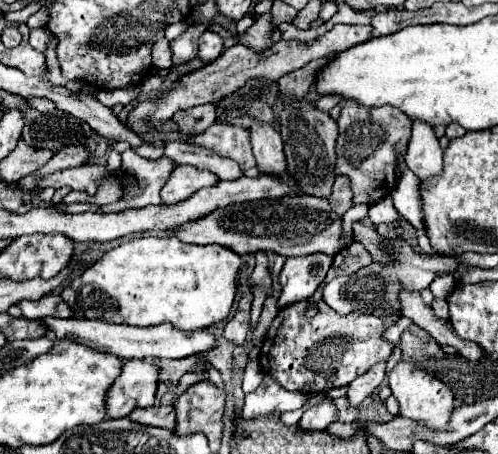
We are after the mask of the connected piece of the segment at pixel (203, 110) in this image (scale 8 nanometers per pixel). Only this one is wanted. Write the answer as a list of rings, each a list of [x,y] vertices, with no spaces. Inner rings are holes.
[[[203,104],[199,108],[189,108],[183,112],[175,112],[173,120],[183,134],[201,134],[205,132],[217,118],[215,104]]]

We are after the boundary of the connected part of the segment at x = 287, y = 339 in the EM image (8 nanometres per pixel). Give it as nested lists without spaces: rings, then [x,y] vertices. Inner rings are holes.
[[[321,288],[311,296],[311,302],[317,302],[319,308],[317,316],[311,320],[305,318],[309,304],[305,300],[281,308],[265,336],[265,344],[259,354],[259,362],[265,374],[275,378],[285,390],[319,394],[329,388],[347,386],[357,376],[365,374],[369,368],[385,362],[391,356],[395,344],[383,340],[383,332],[393,326],[399,316],[377,318],[361,312],[339,316],[321,300]]]

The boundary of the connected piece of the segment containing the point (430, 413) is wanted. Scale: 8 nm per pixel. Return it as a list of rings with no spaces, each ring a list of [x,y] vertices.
[[[397,362],[387,374],[387,382],[389,382],[393,396],[397,398],[401,406],[401,416],[423,422],[429,428],[447,426],[449,416],[453,412],[453,394],[445,382],[441,382],[439,378],[435,378],[431,372],[423,368],[415,368],[415,364],[411,362]]]

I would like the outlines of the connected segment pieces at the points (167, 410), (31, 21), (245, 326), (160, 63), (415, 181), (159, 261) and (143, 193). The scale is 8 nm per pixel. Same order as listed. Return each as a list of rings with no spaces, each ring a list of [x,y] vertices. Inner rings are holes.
[[[149,406],[149,408],[135,408],[129,414],[131,420],[145,424],[145,426],[157,426],[175,430],[175,410],[173,406]]]
[[[42,8],[32,15],[26,22],[27,26],[32,29],[47,24],[49,20],[49,12],[47,8]]]
[[[243,294],[239,300],[239,310],[235,318],[225,328],[225,338],[229,338],[233,344],[243,344],[249,332],[249,310],[251,310],[253,294]]]
[[[163,38],[163,40],[157,40],[155,46],[153,46],[153,66],[157,68],[171,68],[171,46],[169,46],[169,40]]]
[[[399,160],[399,180],[395,190],[391,192],[395,210],[415,228],[423,230],[423,210],[421,210],[421,196],[419,196],[419,178],[407,168],[405,160]]]
[[[143,236],[121,244],[91,264],[61,292],[77,318],[129,326],[173,324],[185,332],[205,330],[227,318],[243,260],[219,244],[183,244],[181,240]]]
[[[125,150],[123,152],[123,170],[131,172],[141,187],[130,199],[121,198],[113,204],[101,206],[99,212],[121,212],[127,208],[142,208],[149,204],[161,204],[159,188],[163,188],[163,184],[167,182],[171,168],[175,168],[175,164],[171,164],[171,160],[167,160],[167,156],[161,156],[159,160],[151,162],[147,158],[137,156],[133,150]]]

